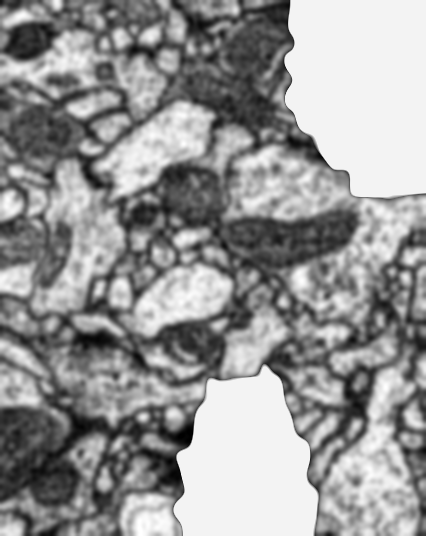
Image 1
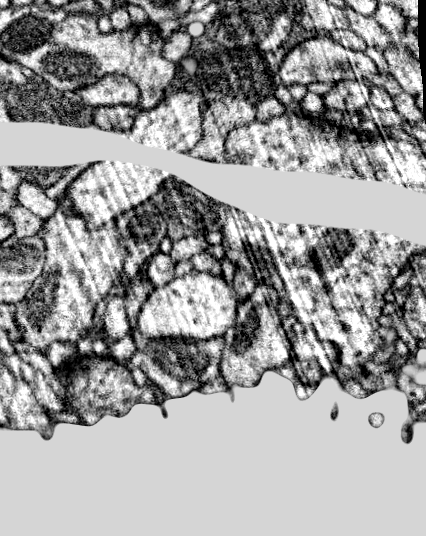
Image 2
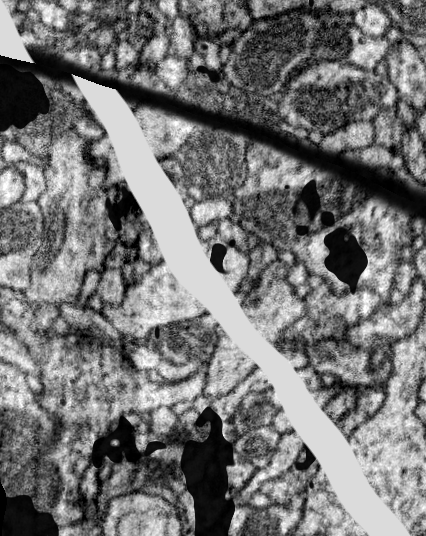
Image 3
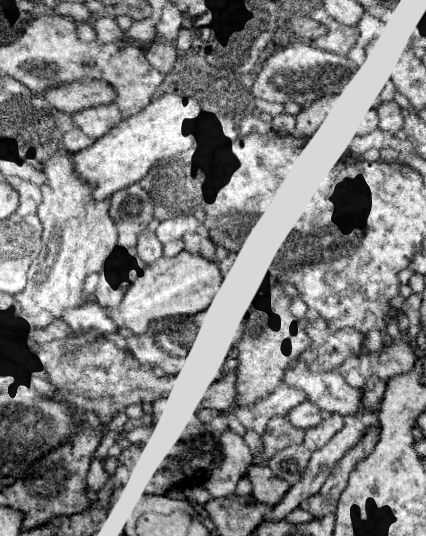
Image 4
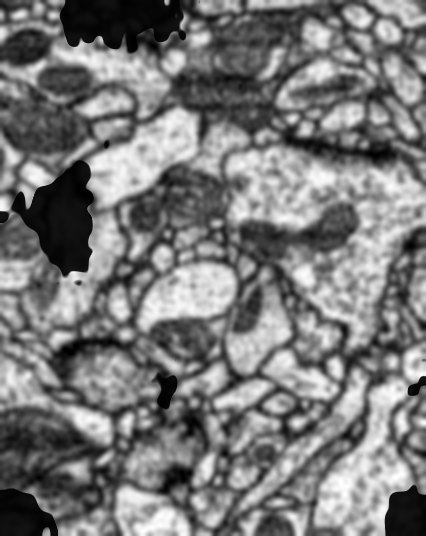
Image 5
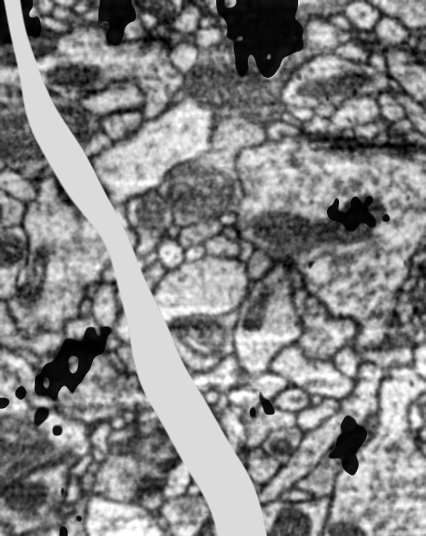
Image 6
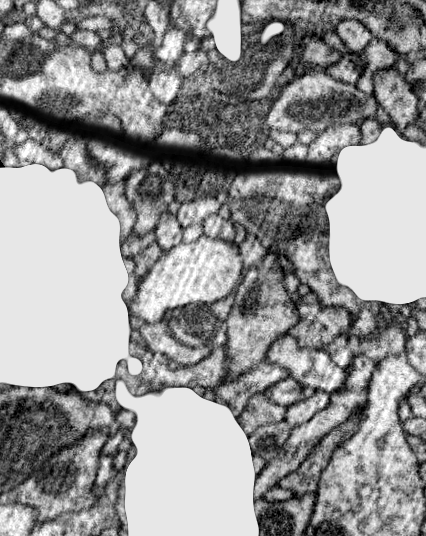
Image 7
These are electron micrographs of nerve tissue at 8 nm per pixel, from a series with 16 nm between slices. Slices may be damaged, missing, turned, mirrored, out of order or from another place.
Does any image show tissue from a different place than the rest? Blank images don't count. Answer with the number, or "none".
none

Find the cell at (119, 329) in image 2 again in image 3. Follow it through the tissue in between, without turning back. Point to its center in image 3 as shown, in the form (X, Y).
(111, 289)

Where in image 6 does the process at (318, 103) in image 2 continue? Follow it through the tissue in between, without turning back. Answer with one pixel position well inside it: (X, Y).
(318, 125)

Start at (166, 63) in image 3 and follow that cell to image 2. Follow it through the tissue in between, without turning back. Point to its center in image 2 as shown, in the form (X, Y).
(178, 45)

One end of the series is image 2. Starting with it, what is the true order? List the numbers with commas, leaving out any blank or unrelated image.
2, 5, 6, 7, 4, 1, 3

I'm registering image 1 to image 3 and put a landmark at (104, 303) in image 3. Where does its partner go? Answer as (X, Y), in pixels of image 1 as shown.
(113, 308)

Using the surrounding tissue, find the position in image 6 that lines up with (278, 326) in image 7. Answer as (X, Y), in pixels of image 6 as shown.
(281, 339)

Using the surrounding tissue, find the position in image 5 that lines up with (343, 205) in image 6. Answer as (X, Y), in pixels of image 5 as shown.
(319, 215)

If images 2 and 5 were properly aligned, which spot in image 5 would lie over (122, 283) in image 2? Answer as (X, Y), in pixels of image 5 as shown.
(124, 272)

